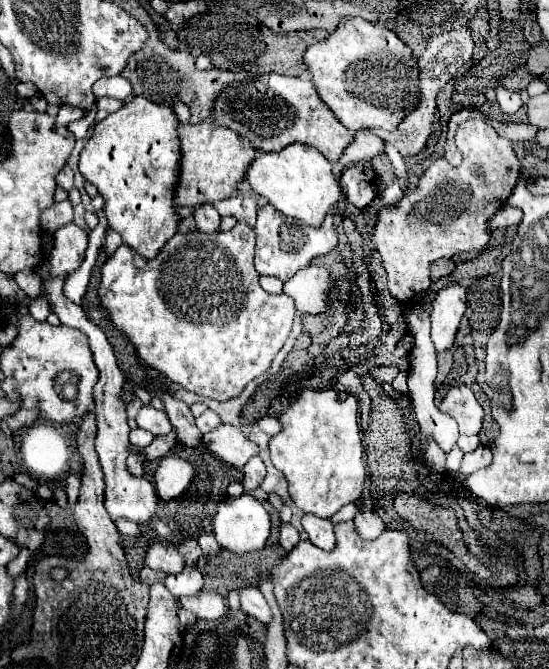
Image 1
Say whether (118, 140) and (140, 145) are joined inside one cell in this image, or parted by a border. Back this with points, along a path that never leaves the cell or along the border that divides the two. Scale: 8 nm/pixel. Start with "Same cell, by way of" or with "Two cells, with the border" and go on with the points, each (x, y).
Same cell, by way of (128, 142)

